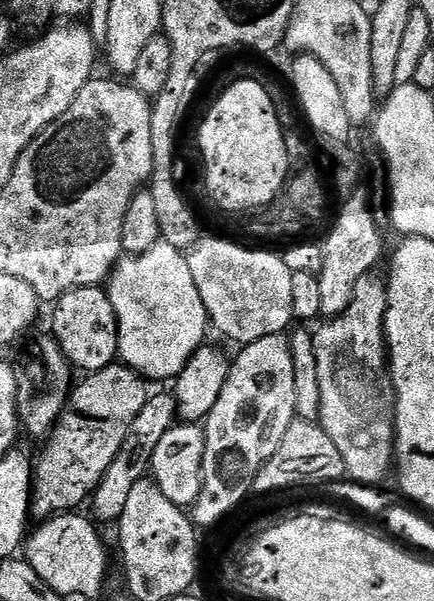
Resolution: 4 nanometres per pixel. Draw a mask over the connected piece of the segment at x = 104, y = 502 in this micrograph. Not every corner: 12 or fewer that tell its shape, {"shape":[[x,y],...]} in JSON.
{"shape":[[151,393],[93,492],[99,523],[122,517],[173,428],[173,393]]}

